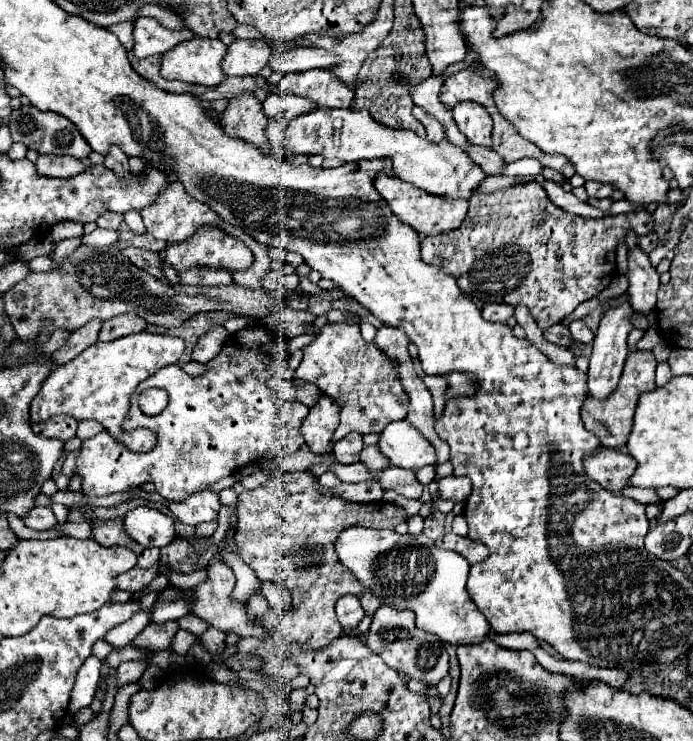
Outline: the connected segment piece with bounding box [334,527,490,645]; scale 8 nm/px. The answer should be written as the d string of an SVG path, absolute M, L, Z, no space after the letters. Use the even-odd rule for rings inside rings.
M346 527L334 543L334 551L340 563L376 597L394 609L410 609L416 615L416 627L438 635L450 645L478 645L490 631L488 621L476 609L466 590L470 565L462 555L454 551L444 551L434 545L426 535L398 535L392 529L372 529L372 527Z

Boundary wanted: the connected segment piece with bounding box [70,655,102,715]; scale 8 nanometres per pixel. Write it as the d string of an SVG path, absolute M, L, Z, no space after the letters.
M90 655L84 665L78 671L72 695L70 695L70 713L76 715L80 709L88 707L94 699L96 687L98 687L98 679L100 679L100 667L102 661L96 655Z

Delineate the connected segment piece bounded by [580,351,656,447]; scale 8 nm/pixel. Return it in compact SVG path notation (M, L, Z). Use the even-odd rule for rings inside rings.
M632 351L626 359L620 383L612 391L612 395L608 395L606 399L596 399L596 397L586 395L582 409L580 409L582 421L584 421L586 429L590 433L594 433L604 447L624 447L626 445L628 433L632 429L632 417L634 417L634 411L636 411L638 395L656 387L654 371L656 371L656 359L654 359L652 351Z

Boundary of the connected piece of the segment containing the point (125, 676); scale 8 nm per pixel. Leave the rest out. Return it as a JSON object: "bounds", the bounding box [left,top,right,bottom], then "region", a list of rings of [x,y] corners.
{"bounds":[116,661,146,687],"region":[[[126,661],[122,663],[122,667],[118,667],[116,671],[116,687],[124,687],[128,683],[136,683],[140,677],[142,677],[142,671],[144,671],[146,663],[142,661]]]}

